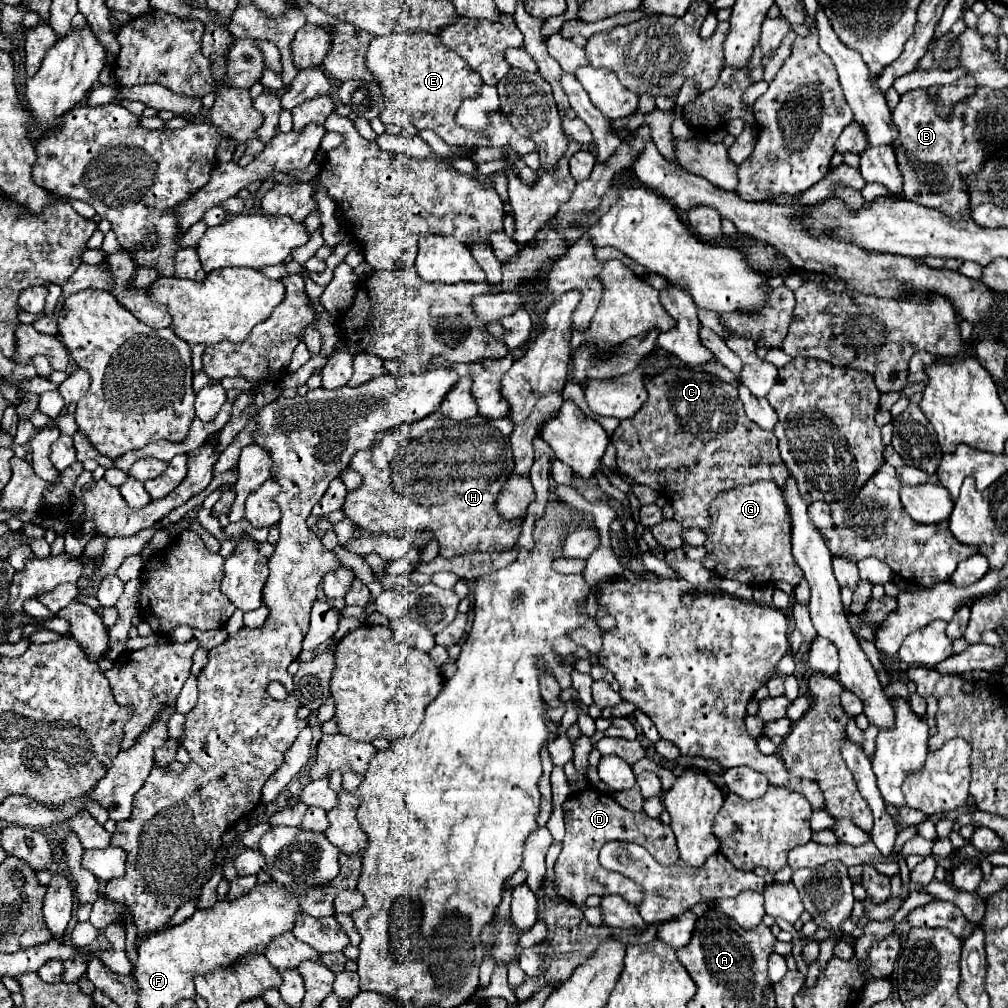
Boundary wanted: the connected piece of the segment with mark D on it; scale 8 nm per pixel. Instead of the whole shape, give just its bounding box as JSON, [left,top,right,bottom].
[553,786,679,906]

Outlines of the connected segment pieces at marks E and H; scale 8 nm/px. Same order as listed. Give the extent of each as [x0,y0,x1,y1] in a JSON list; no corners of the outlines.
[[365,32,535,154],[343,412,523,558]]

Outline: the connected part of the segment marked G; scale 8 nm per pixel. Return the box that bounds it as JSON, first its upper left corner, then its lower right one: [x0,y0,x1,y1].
[701,480,803,586]

